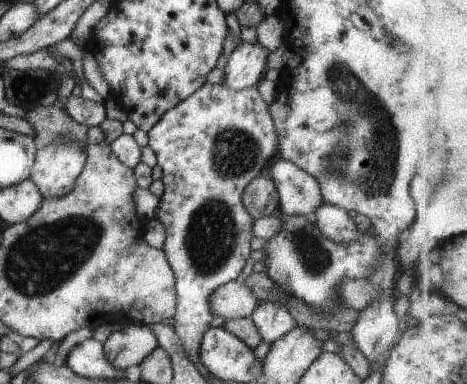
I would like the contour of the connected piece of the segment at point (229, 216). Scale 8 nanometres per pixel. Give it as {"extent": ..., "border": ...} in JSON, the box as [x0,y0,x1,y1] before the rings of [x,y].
{"extent":[147,83,277,364],"border":[[[205,83],[199,86],[171,110],[163,112],[161,118],[147,132],[147,146],[155,154],[162,170],[163,194],[159,196],[155,218],[164,226],[165,238],[162,251],[175,278],[175,312],[173,332],[181,342],[185,358],[195,364],[199,342],[211,322],[211,292],[239,276],[251,252],[251,226],[254,219],[247,214],[241,202],[241,194],[247,182],[257,176],[277,152],[277,134],[267,104],[262,100],[256,86],[241,90],[229,90],[220,83]]]}

